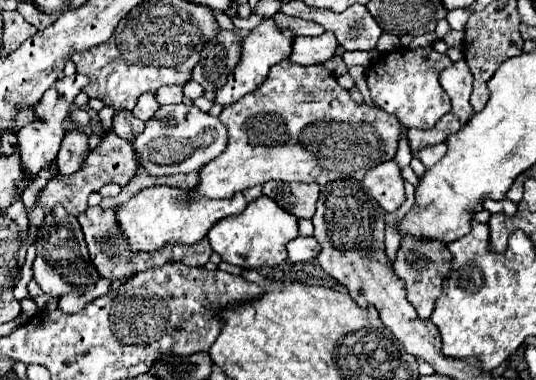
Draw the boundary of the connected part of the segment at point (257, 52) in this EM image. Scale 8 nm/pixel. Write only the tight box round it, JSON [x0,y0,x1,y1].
[215,17,295,107]

